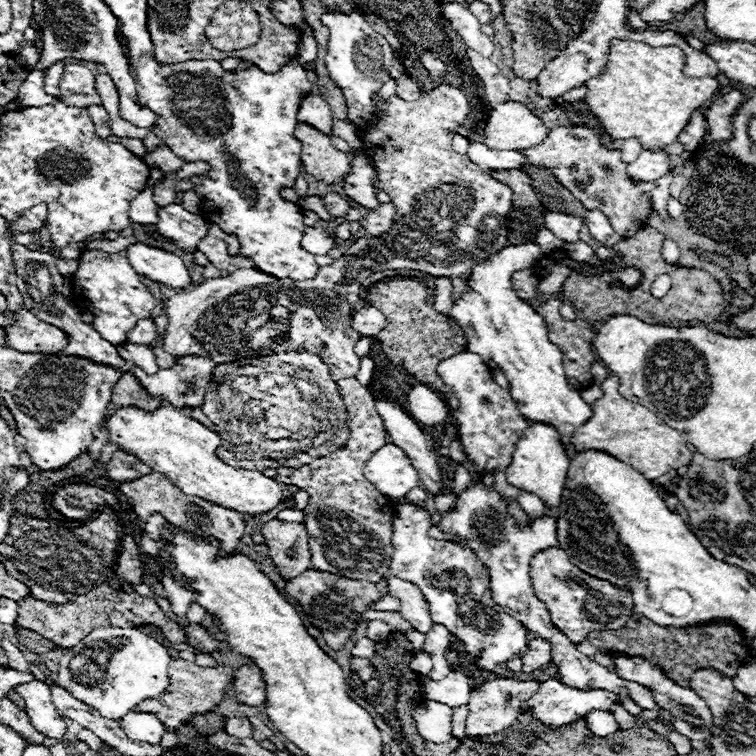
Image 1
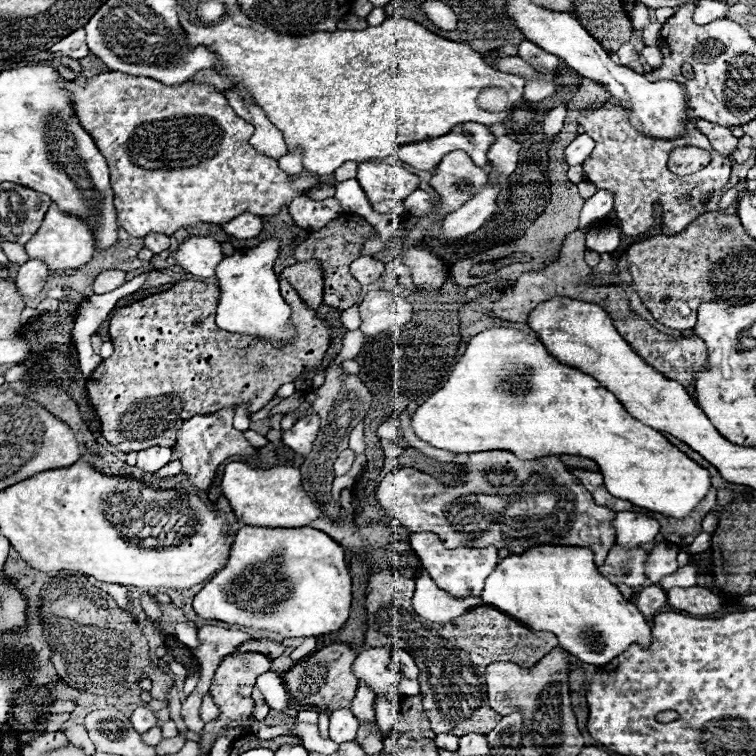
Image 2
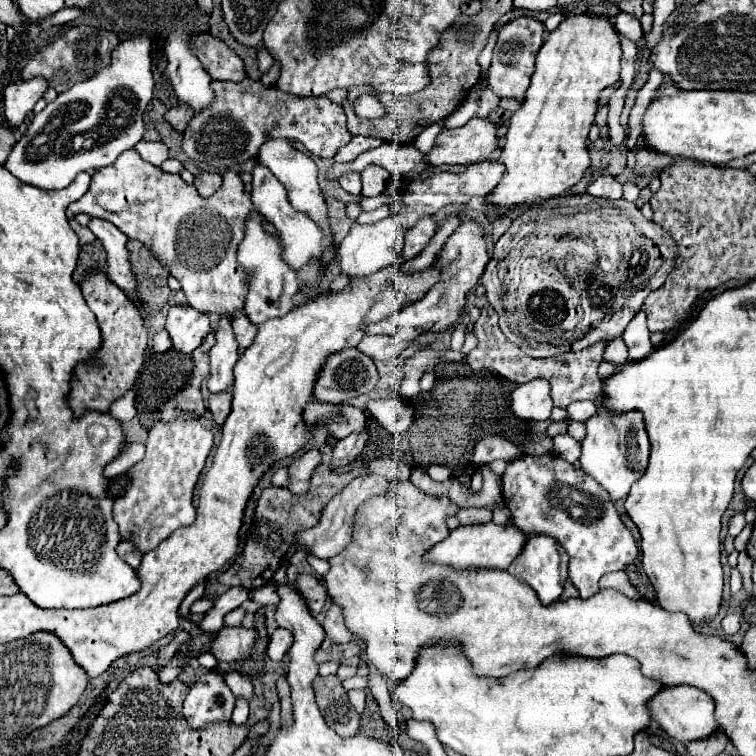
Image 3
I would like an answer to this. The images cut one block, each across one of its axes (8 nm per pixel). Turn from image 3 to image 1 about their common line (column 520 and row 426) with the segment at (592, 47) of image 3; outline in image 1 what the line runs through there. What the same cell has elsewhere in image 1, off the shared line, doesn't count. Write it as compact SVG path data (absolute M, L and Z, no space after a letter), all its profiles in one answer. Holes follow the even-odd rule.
M124 406L106 418L106 428L108 442L134 454L140 462L150 466L152 472L164 474L186 496L198 496L242 514L264 514L282 502L282 488L276 480L258 470L236 470L224 464L214 454L220 446L218 434L202 426L198 420L188 418L174 406L160 406L154 412Z

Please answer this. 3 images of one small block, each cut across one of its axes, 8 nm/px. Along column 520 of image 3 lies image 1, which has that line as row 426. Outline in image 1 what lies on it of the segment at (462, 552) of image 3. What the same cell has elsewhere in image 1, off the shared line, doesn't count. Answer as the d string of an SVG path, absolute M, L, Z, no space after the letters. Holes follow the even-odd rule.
M534 422L520 438L520 442L514 448L512 454L512 462L506 468L506 478L510 484L518 486L520 490L532 492L536 496L540 496L540 500L548 506L554 508L560 504L560 496L564 490L564 482L566 482L566 474L568 474L568 458L562 450L558 432L552 426Z

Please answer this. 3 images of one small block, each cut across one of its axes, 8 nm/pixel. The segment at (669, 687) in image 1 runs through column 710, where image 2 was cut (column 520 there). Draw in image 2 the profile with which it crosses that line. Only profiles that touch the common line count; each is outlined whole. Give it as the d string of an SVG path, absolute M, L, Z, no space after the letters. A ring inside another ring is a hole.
M512 712L502 718L502 722L486 734L486 742L490 748L516 748L520 742L520 728L522 728L522 714Z

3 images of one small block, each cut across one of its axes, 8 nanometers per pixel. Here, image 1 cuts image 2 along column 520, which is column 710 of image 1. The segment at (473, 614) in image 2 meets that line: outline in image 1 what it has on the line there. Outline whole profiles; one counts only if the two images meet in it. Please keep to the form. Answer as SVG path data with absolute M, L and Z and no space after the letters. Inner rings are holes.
M634 614L620 630L594 630L586 638L602 652L624 652L628 656L654 658L656 662L660 662L660 666L664 666L668 678L672 678L680 686L688 686L694 672L700 668L726 670L726 674L734 678L740 662L750 656L740 630L728 622L714 622L692 628L664 628L656 626L648 618L642 618L640 614Z

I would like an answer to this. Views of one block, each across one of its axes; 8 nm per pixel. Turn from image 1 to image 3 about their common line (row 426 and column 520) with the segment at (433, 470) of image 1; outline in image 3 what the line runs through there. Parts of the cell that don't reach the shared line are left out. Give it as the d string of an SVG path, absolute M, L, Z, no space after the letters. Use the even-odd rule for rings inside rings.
M532 380L530 384L520 384L512 392L512 412L520 420L542 422L550 418L552 398L550 384L546 380Z

